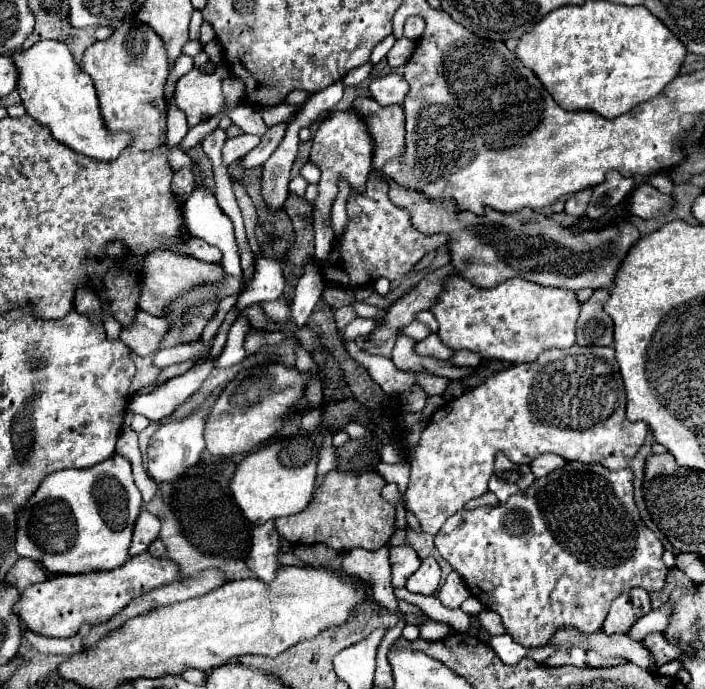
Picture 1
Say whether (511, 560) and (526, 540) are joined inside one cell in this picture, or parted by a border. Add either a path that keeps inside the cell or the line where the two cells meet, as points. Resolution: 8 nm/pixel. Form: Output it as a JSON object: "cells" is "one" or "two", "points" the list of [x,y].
{"cells":"one","points":[[512,547]]}

